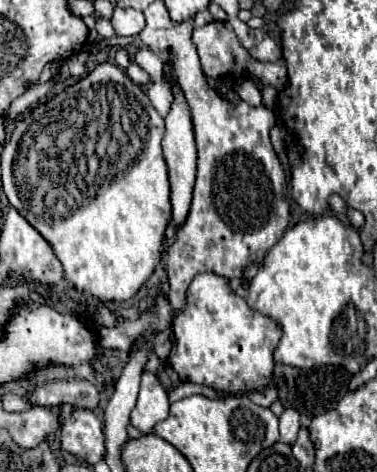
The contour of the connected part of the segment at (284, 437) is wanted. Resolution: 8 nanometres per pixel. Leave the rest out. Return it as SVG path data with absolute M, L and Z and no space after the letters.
M292 408L284 410L280 416L280 442L294 444L300 430L300 416Z

